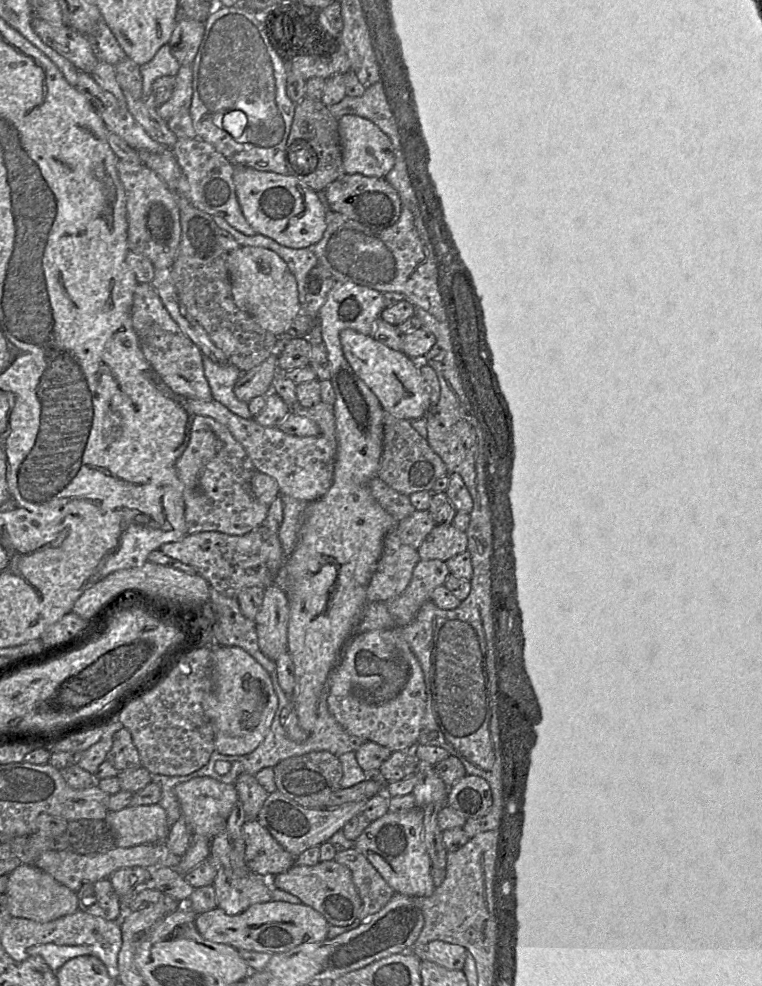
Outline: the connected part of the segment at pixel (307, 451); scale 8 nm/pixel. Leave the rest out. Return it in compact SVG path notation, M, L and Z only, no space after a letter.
M188 399L194 415L213 418L226 426L234 438L243 446L256 472L272 477L278 484L280 494L295 499L314 502L323 497L333 483L336 445L322 436L298 437L288 435L278 427L264 427L253 418L244 419L213 400Z

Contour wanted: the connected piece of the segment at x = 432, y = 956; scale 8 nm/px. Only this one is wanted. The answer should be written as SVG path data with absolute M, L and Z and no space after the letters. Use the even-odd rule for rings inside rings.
M433 940L413 949L412 953L421 961L429 961L449 970L462 970L467 950L457 944Z

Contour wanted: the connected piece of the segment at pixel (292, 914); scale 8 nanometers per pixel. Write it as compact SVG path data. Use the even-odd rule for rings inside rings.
M282 901L256 903L236 915L229 915L216 907L197 915L194 924L201 936L209 941L227 944L237 950L271 955L287 952L302 944L322 941L327 938L330 926L313 908L302 903L291 904Z

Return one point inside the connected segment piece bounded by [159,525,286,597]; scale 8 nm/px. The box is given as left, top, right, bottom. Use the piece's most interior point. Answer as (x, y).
(229, 563)

